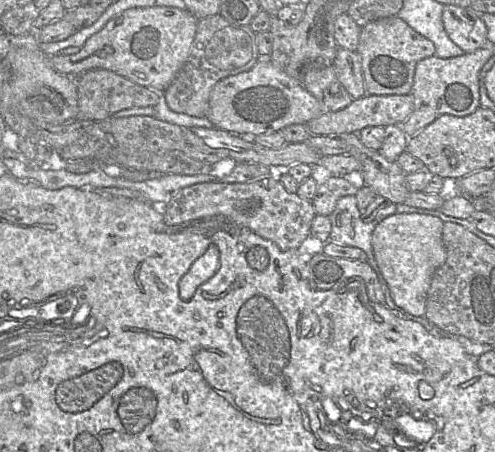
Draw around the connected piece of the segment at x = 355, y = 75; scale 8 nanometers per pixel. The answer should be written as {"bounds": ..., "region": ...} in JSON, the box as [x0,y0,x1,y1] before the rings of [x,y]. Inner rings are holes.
{"bounds":[332,48,366,100],"region":[[[338,48],[332,65],[338,80],[353,100],[366,94],[361,58],[357,51]]]}

